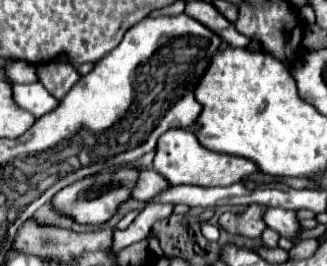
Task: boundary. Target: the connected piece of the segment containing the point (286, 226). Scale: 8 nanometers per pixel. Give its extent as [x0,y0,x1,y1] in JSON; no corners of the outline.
[263,207,301,239]

